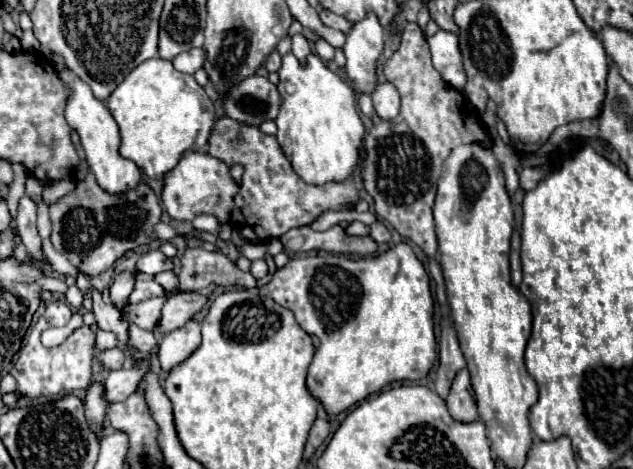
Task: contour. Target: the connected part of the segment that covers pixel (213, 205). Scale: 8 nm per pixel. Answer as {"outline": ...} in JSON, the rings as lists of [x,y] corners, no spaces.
{"outline":[[[200,151],[184,153],[178,165],[162,177],[162,185],[164,185],[162,203],[168,215],[176,221],[192,221],[196,215],[210,213],[210,215],[216,215],[220,223],[228,223],[232,199],[238,193],[238,187],[228,167],[220,159],[214,159],[212,155],[200,153]]]}

